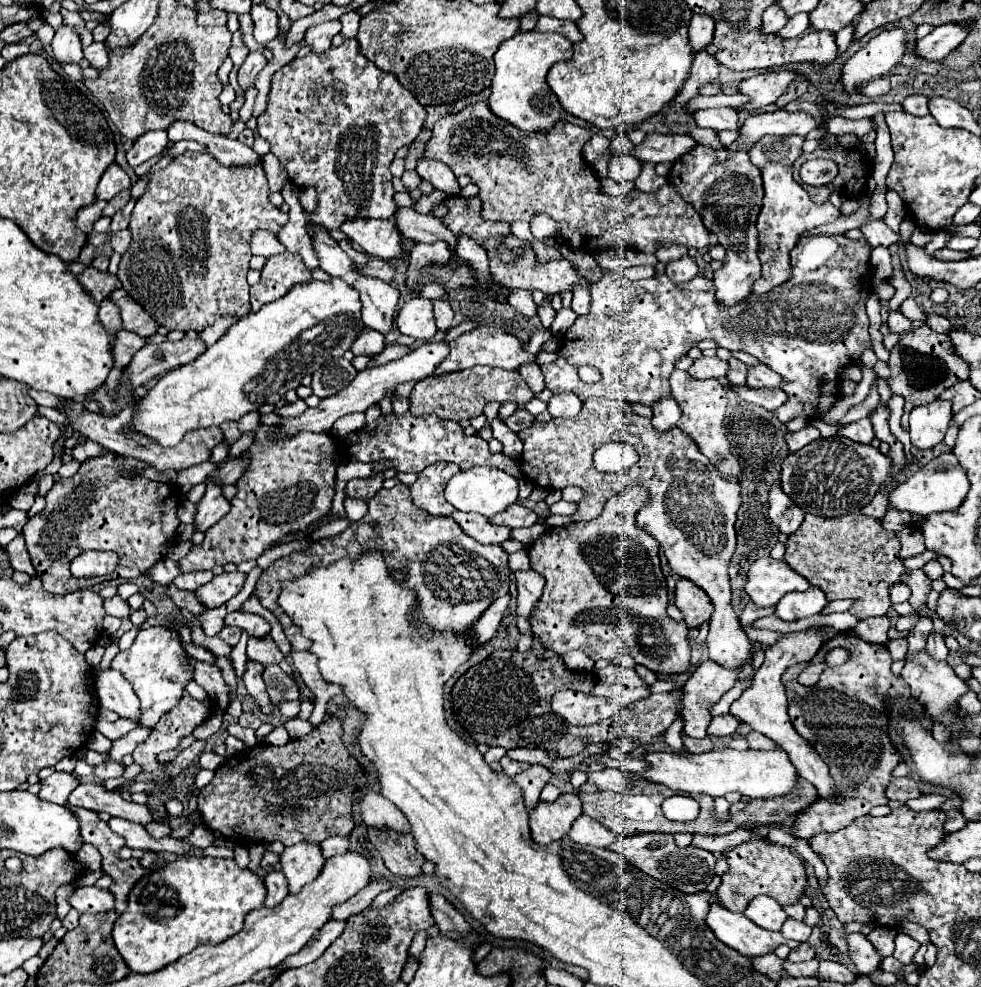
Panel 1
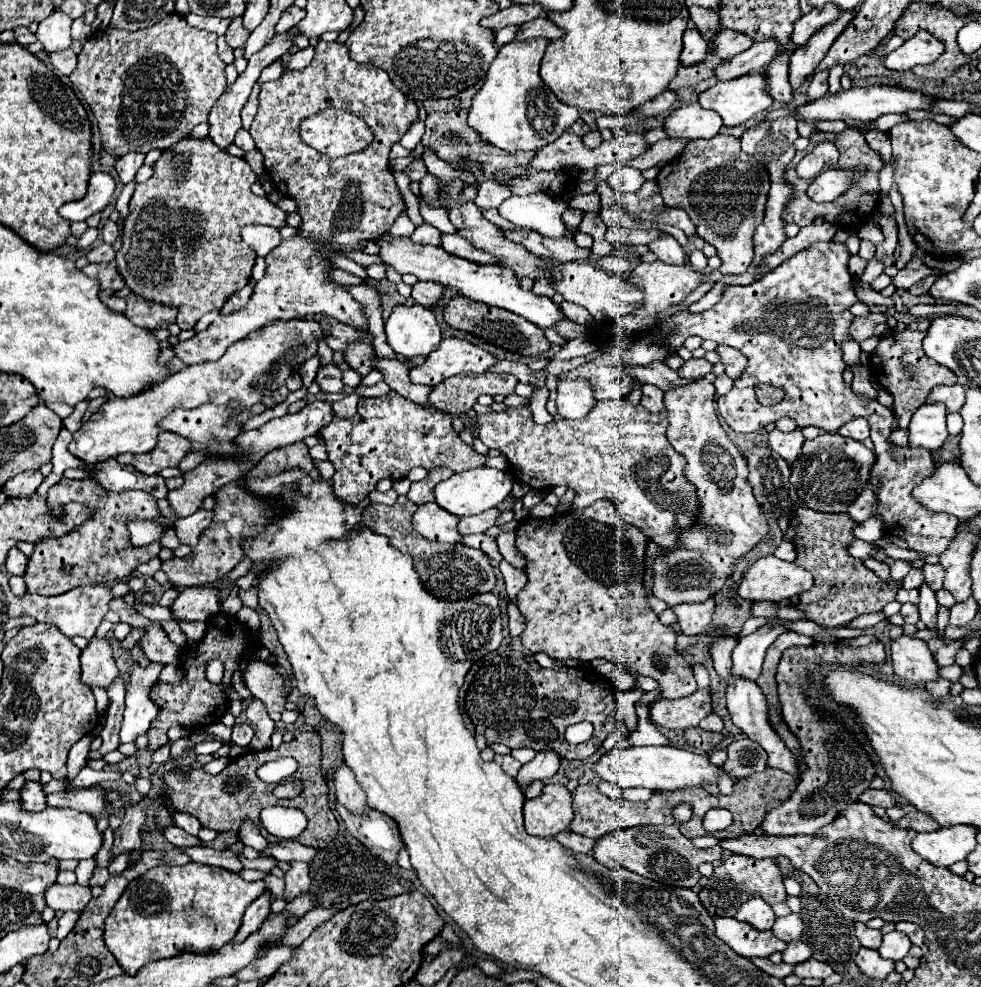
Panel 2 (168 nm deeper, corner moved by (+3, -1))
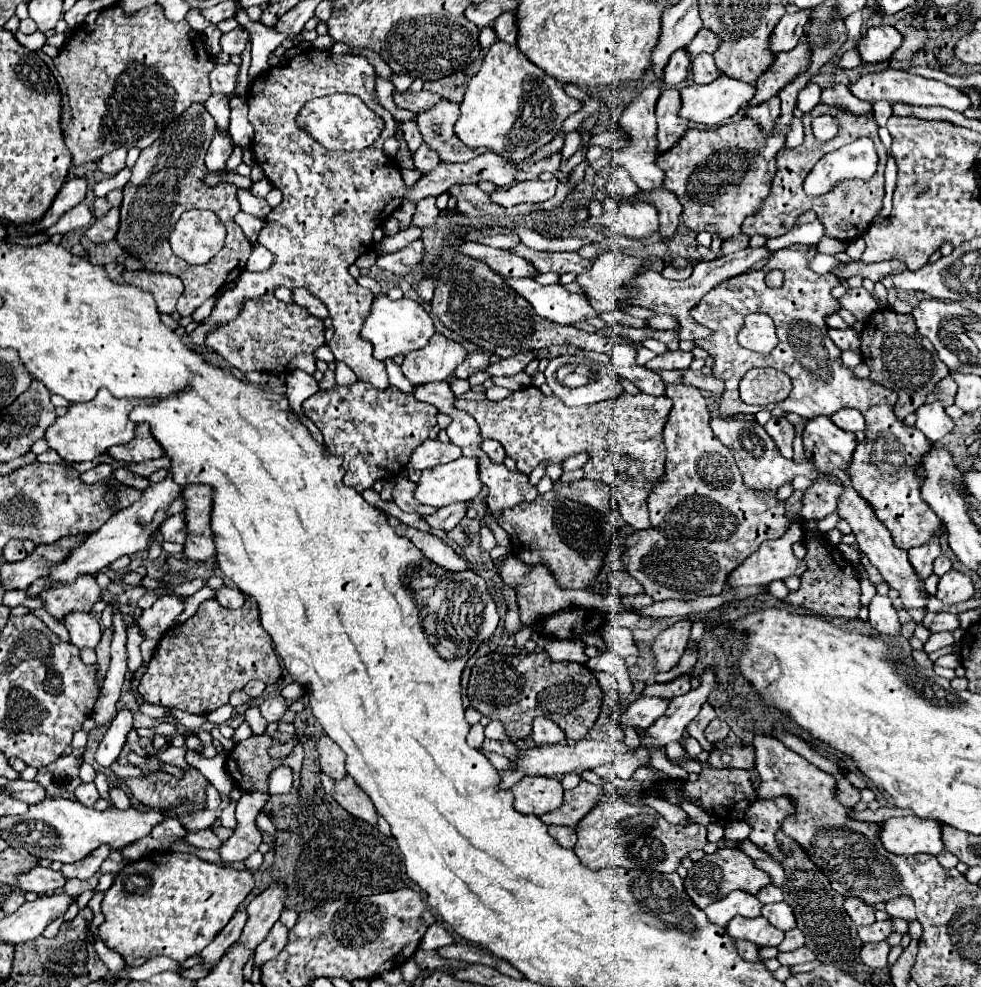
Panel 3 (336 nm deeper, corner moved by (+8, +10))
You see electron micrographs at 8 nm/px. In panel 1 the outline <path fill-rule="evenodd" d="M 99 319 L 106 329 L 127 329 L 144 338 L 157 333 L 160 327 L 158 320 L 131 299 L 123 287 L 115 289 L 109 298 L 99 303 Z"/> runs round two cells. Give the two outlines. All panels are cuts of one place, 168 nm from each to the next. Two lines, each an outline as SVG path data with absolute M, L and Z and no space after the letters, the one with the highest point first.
M123 287L115 289L115 291L109 295L109 299L112 300L121 311L122 329L137 333L137 335L144 338L157 333L156 331L160 327L158 320L154 319L154 316L146 312L134 299L131 299Z
M109 298L99 303L99 319L102 326L109 330L122 329L122 316L119 307Z

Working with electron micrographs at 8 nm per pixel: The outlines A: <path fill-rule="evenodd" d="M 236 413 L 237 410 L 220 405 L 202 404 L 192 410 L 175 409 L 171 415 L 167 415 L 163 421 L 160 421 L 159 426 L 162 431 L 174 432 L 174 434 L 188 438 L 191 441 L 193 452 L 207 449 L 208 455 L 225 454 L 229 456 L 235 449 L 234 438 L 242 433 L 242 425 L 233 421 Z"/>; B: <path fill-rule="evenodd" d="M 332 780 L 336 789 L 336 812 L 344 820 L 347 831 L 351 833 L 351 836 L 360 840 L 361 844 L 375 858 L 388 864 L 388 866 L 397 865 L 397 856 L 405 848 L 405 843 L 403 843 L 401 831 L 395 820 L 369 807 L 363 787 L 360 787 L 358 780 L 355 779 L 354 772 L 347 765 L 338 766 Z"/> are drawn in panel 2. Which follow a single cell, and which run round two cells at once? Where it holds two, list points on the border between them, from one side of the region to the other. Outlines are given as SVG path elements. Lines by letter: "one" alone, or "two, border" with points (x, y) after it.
A: one
B: two, border (337, 803), (341, 803), (347, 809), (354, 812), (371, 810)

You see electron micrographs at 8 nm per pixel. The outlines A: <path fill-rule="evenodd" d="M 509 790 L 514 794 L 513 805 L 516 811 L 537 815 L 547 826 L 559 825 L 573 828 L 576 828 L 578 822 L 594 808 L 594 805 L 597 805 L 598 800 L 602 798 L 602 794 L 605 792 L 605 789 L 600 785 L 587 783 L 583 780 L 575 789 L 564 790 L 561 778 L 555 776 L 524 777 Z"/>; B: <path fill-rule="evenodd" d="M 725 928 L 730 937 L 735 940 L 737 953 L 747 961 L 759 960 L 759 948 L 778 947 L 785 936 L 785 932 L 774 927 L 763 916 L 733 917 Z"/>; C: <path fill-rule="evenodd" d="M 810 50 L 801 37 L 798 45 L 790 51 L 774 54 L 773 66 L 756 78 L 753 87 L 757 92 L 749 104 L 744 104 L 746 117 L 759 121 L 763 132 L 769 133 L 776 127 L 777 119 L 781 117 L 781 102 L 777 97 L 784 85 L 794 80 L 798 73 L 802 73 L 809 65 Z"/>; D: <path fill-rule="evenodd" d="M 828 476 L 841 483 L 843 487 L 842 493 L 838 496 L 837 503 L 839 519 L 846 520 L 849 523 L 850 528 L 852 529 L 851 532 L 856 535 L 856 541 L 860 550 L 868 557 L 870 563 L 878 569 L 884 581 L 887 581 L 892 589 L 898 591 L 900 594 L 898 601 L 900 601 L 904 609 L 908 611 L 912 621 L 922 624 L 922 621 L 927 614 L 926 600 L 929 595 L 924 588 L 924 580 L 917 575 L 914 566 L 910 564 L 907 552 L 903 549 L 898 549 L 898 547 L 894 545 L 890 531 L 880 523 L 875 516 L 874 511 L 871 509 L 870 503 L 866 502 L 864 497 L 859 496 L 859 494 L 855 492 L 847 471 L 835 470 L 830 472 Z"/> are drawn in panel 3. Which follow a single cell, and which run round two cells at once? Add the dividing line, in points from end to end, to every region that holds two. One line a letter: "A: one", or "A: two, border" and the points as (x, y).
A: two, border (565, 790), (562, 793), (561, 804), (542, 814), (539, 818)
B: two, border (735, 940), (738, 938), (750, 940), (758, 948)
C: two, border (776, 95), (774, 94), (758, 104), (750, 105), (746, 109)
D: one

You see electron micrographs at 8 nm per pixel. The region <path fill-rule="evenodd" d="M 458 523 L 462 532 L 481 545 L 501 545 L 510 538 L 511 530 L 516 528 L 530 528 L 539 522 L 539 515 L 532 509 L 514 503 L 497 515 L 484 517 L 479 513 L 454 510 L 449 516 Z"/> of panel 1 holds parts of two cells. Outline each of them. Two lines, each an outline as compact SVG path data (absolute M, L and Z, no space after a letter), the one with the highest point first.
M514 503L506 510L500 511L497 515L487 517L488 522L495 526L509 527L510 530L516 528L530 528L539 522L539 515L536 515L532 509Z
M454 510L449 516L458 523L462 532L469 535L471 539L478 541L481 545L501 545L503 541L510 538L509 527L495 526L488 522L487 517L479 513Z

